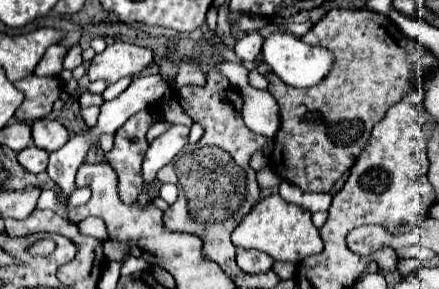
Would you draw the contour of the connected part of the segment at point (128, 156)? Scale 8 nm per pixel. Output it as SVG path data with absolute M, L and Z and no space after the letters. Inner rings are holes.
M149 109L135 113L125 125L115 133L115 145L105 153L105 161L117 173L117 191L123 203L135 203L143 179L141 179L141 161L149 147L145 133L155 123L155 117Z

